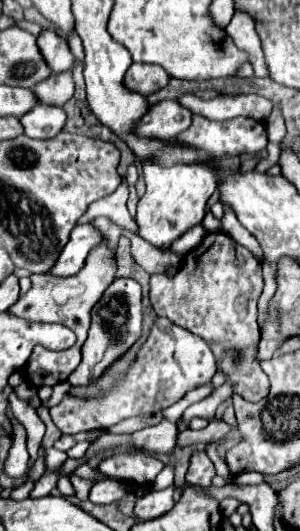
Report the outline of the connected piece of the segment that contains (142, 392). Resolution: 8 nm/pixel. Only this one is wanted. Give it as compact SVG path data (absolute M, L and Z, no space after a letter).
M156 318L150 328L150 336L138 350L134 362L128 366L124 380L116 380L114 386L102 392L98 398L84 400L80 396L64 394L62 402L50 408L54 424L64 434L78 434L86 430L108 430L124 418L154 414L178 402L186 392L208 384L216 374L216 362L208 342L196 334L172 324L168 318Z

